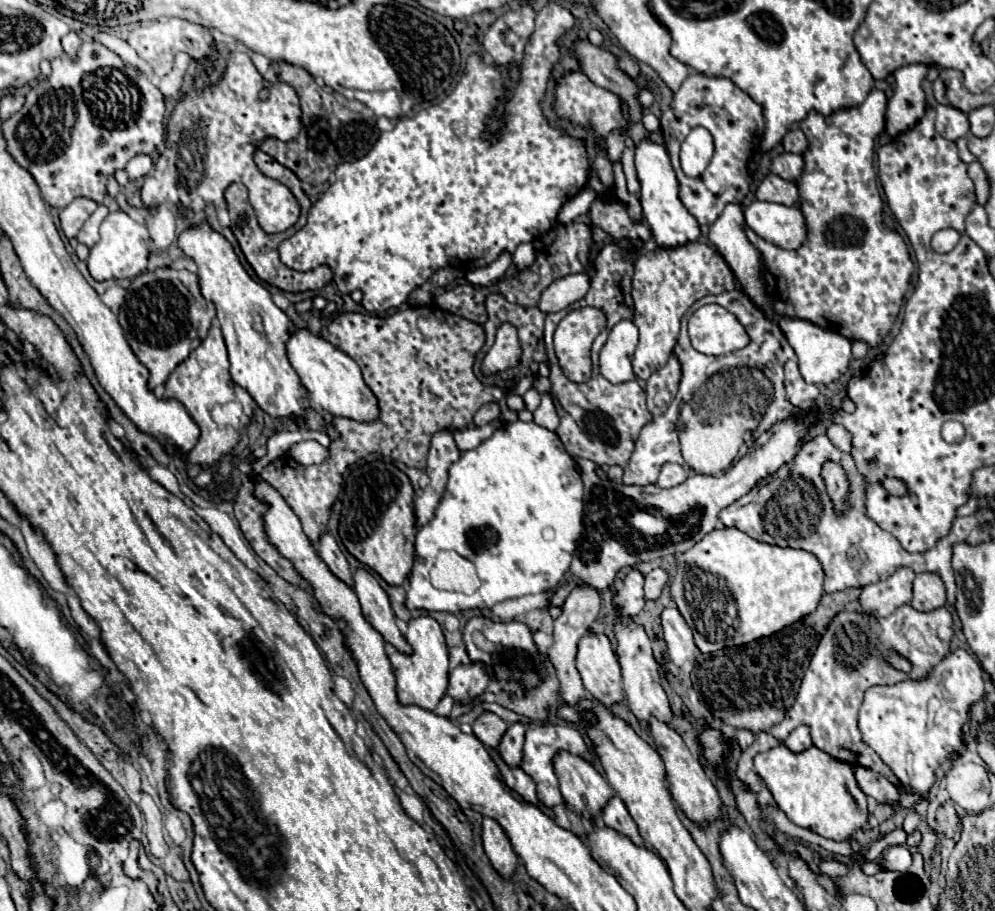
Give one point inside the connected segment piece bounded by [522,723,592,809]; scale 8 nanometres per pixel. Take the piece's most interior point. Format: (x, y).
(543, 742)

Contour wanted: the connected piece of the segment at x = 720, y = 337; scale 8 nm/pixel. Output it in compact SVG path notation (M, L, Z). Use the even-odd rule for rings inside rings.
M718 305L700 307L688 321L688 335L694 349L704 355L728 355L748 345L744 327Z

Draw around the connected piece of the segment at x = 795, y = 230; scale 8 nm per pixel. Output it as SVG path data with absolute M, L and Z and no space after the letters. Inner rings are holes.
M752 201L744 209L744 219L754 233L782 249L800 249L808 239L806 219L798 207Z

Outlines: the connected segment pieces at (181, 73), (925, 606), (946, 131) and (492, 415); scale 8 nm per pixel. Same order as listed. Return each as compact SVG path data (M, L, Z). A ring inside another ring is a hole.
M178 53L176 59L174 59L174 69L166 77L160 79L158 89L160 89L160 93L164 95L166 101L176 101L180 97L188 65L190 65L190 57L186 53Z
M920 573L914 579L914 597L910 605L916 611L932 611L944 607L946 603L946 587L934 573Z
M938 105L936 107L936 131L950 141L956 141L960 137L966 137L970 131L968 117L950 105Z
M488 403L488 405L484 405L484 407L480 407L480 409L476 411L476 415L474 415L474 425L476 425L476 427L482 427L482 425L490 423L492 419L496 419L498 415L500 415L498 405L496 405L496 403Z

